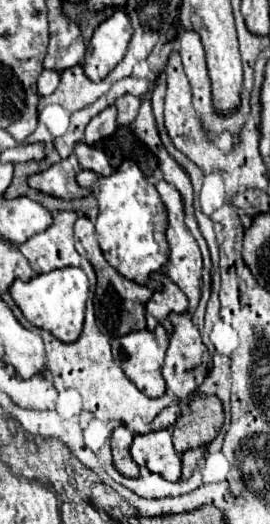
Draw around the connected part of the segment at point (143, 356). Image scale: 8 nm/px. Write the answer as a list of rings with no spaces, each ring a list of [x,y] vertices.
[[[157,325],[153,331],[133,331],[125,337],[119,337],[113,341],[113,357],[115,363],[123,369],[123,373],[137,385],[139,391],[143,391],[149,397],[161,397],[165,393],[165,379],[161,375],[165,351],[169,345],[169,335],[163,329],[163,325]]]

